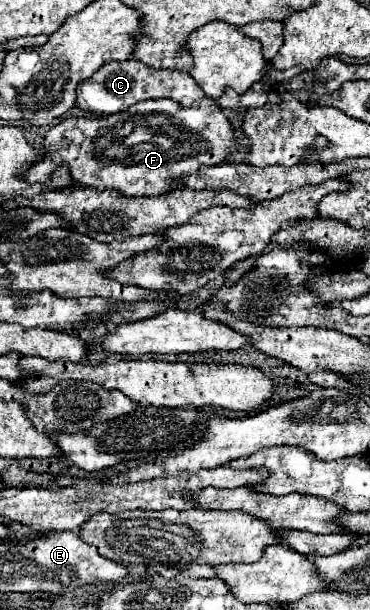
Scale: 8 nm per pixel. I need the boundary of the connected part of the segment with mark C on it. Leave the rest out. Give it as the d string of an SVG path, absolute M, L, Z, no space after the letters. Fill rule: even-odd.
M135 58L127 62L107 62L105 66L101 66L97 74L93 74L93 78L87 78L85 82L77 84L77 106L87 112L97 112L97 114L115 114L115 112L127 110L139 100L149 100L149 98L151 100L171 98L187 108L199 102L203 96L205 92L187 72L155 70Z

